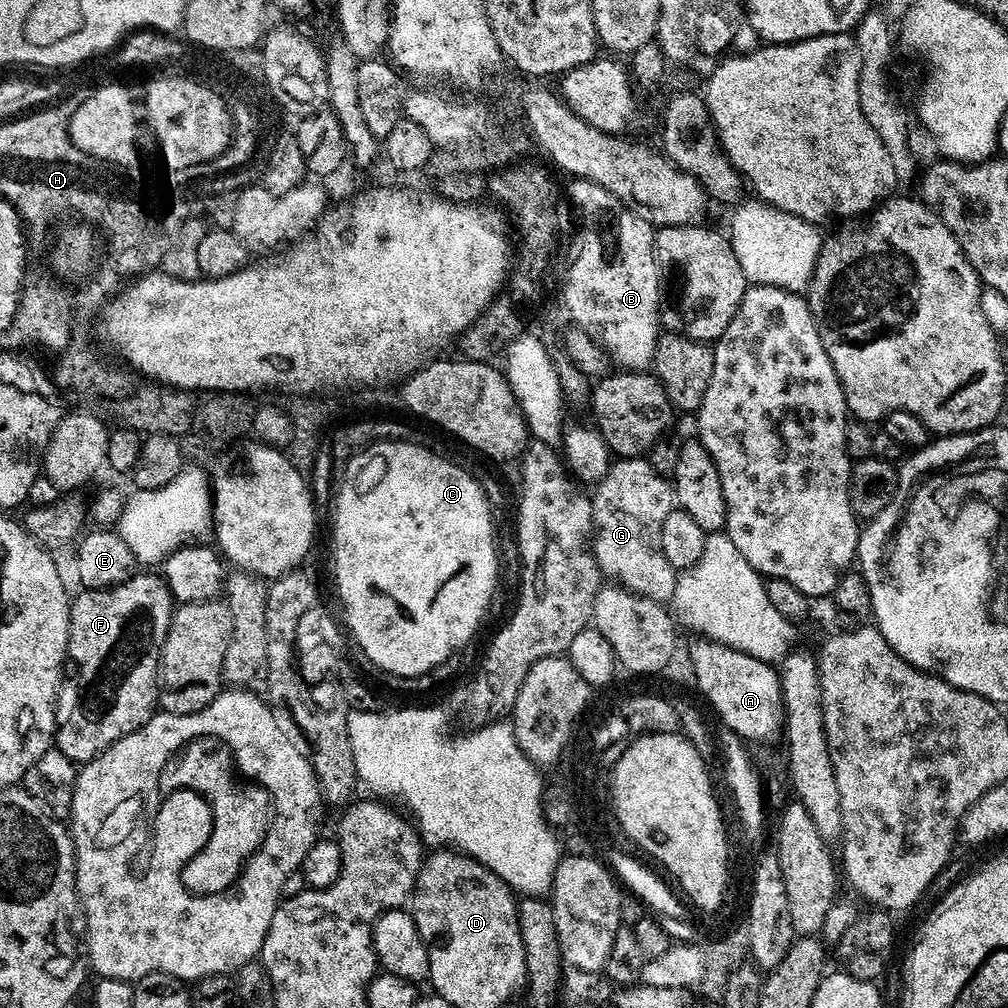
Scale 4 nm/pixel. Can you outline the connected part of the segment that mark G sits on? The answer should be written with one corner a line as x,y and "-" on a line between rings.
620,458
609,467
608,472
600,483
595,485
591,493
592,527
594,535
590,541
592,554
596,558
596,565
605,577
616,576
615,583
619,587
627,588
638,596
656,594
663,582
664,576
671,577
674,570
670,562
660,552
660,531
662,522
666,522
666,514
674,511
674,488
668,484
663,475
651,468
644,458

